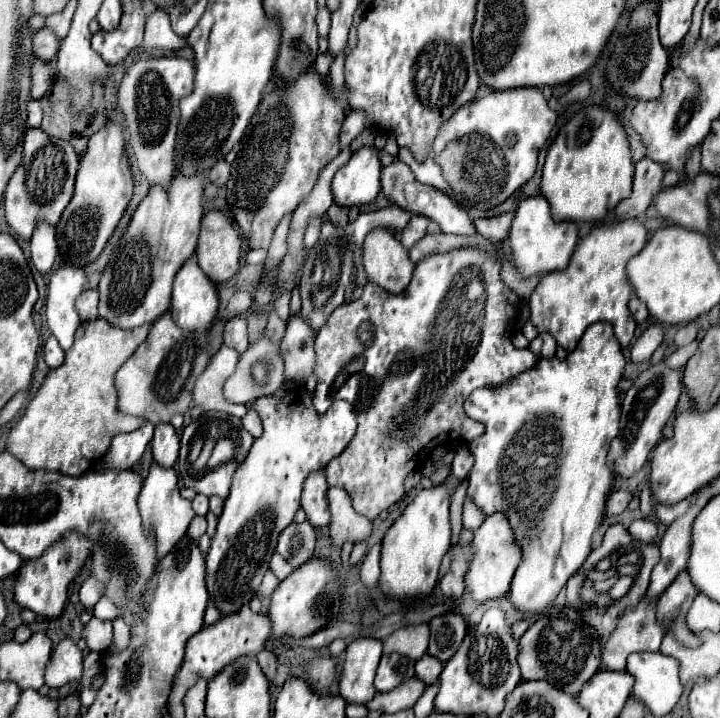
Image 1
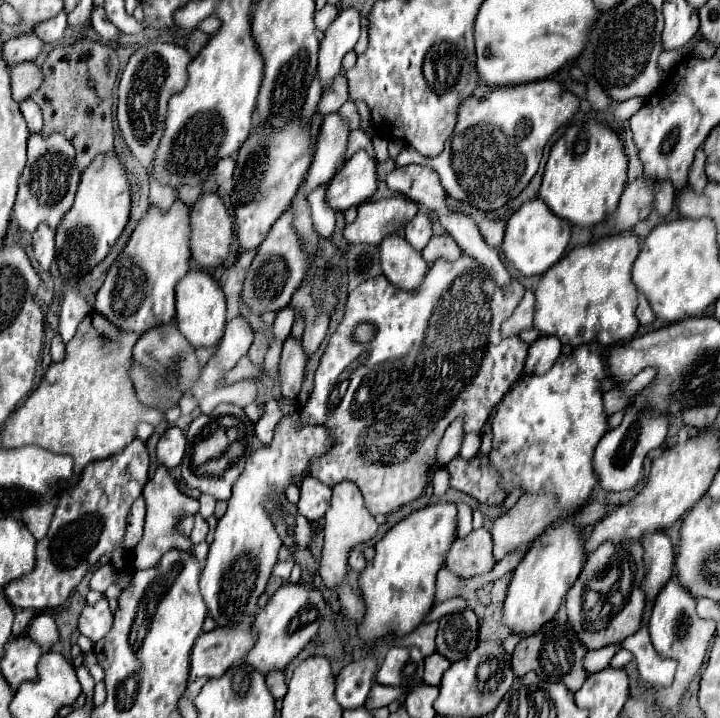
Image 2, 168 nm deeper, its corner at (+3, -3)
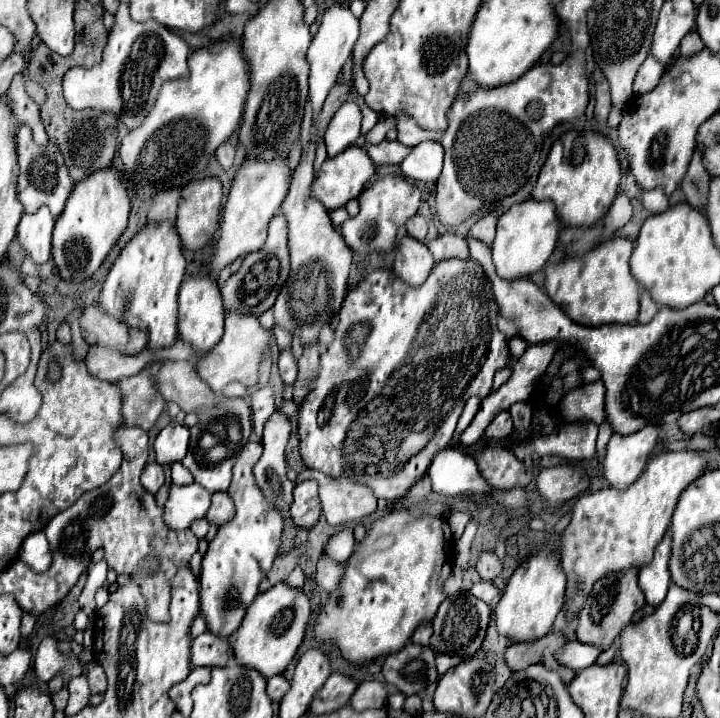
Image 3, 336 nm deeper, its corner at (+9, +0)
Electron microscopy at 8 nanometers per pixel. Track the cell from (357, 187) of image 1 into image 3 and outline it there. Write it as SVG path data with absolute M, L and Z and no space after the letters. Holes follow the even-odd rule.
M351 145L345 151L341 151L341 155L333 157L333 159L331 157L325 159L325 163L319 169L319 173L315 175L315 181L313 181L313 187L311 187L311 195L315 199L319 199L329 211L345 207L347 201L355 199L363 191L367 181L373 177L373 171L375 171L375 165L373 165L371 157L367 155L367 151L357 147L357 145Z

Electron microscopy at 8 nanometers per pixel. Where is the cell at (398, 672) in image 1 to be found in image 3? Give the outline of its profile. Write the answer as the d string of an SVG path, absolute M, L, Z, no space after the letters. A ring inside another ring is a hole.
M407 643L405 649L385 659L383 675L387 683L395 685L405 695L421 693L439 679L435 657L437 655L431 647Z

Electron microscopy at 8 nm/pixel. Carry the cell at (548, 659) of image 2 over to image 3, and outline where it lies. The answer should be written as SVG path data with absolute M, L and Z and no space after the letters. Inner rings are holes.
M551 631L549 635L533 641L533 643L511 643L503 655L505 663L509 665L511 671L521 671L533 663L541 663L547 669L553 669L561 675L565 683L569 683L575 677L575 671L569 667L563 667L555 661L553 653L565 645L565 639L561 633Z

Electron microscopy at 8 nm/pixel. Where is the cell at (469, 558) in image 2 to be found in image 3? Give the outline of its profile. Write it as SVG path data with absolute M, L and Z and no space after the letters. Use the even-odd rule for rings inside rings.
M491 551L481 553L481 557L477 559L477 573L481 575L483 581L493 581L495 577L499 577L501 569L503 569L503 563Z

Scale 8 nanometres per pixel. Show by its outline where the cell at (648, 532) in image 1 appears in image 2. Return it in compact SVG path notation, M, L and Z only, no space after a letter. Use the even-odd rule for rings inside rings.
M663 532L645 534L641 538L647 560L647 578L643 580L643 592L647 598L655 600L659 590L673 574L673 546Z

